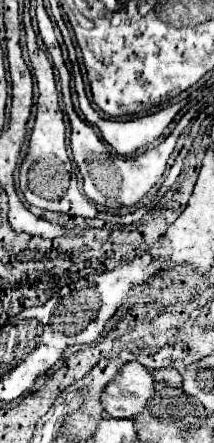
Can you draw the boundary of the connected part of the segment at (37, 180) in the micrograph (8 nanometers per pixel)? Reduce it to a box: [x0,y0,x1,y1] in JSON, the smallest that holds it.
[19,16,93,216]

